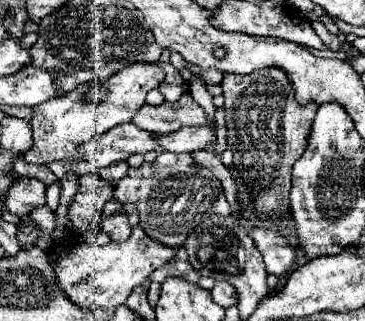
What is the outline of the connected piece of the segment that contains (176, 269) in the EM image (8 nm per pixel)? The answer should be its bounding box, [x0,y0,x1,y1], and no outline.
[150,249,200,283]

